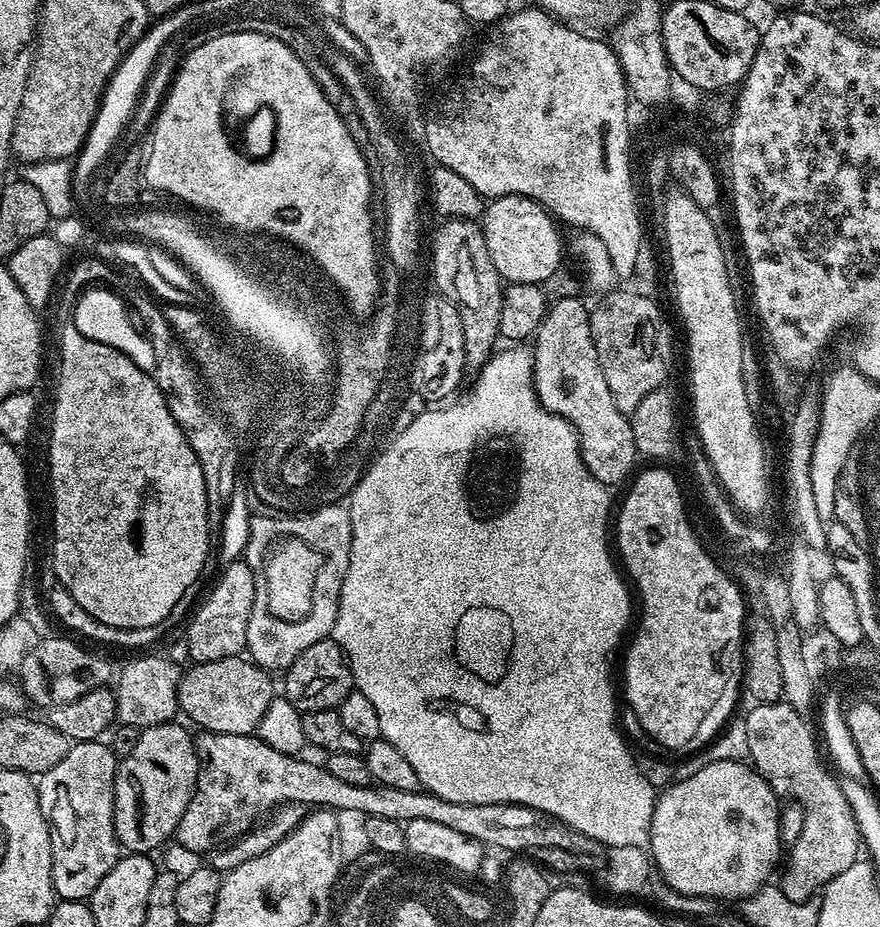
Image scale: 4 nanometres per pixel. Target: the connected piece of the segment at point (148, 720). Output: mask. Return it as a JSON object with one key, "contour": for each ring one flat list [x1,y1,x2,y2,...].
{"contour":[[148,654,137,655,140,656,137,660,130,661,121,672,119,669,118,679,114,684,117,721,120,724,133,724,135,728,141,730,177,719,176,695,182,675,182,668,179,668,174,661,167,660,164,656,144,655]]}

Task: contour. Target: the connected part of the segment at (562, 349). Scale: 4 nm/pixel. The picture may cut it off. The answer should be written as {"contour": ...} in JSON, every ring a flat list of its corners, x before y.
{"contour":[[572,296,562,297,553,308,551,305,545,311,534,337,536,348,531,349,532,386,540,400,540,407,572,423,572,429,580,440,580,457,586,470,590,470,598,482,613,486,633,475,632,467,638,461,638,453,631,419,623,416,618,406,614,406,610,386,606,386,606,378,602,378,588,314,589,309,584,308,583,302]]}

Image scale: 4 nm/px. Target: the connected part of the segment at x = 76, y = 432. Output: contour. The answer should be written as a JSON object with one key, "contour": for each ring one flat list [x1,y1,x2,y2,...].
{"contour":[[71,322,60,332,60,385,56,388,56,405,52,408,52,433,48,436,48,476,52,479,52,572,55,583,63,586,98,622,115,628,145,628,164,624,176,603,188,592,188,587,200,576,208,560,207,486,201,457,184,437,173,416,165,389,151,375,139,369,126,354,114,346,79,340]]}

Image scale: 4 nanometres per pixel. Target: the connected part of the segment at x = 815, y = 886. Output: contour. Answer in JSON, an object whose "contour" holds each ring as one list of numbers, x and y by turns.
{"contour":[[786,702,775,704,756,704,752,706,748,714,743,717,746,726,747,741,749,742,749,754,751,767,759,772,760,777,770,787,783,790,789,788,792,791,791,799,802,806,804,821,802,822,802,834,798,842,790,845,789,854,786,856,786,863,783,865,784,877,778,880,778,887,791,900,810,900,817,894,823,892,827,884,844,870,858,860,862,852,862,841,860,838,860,827,856,824,854,814,844,797,844,790,841,781,835,780,828,773,826,765,820,761,820,752,816,749,816,740,808,729,805,717,795,712]]}

